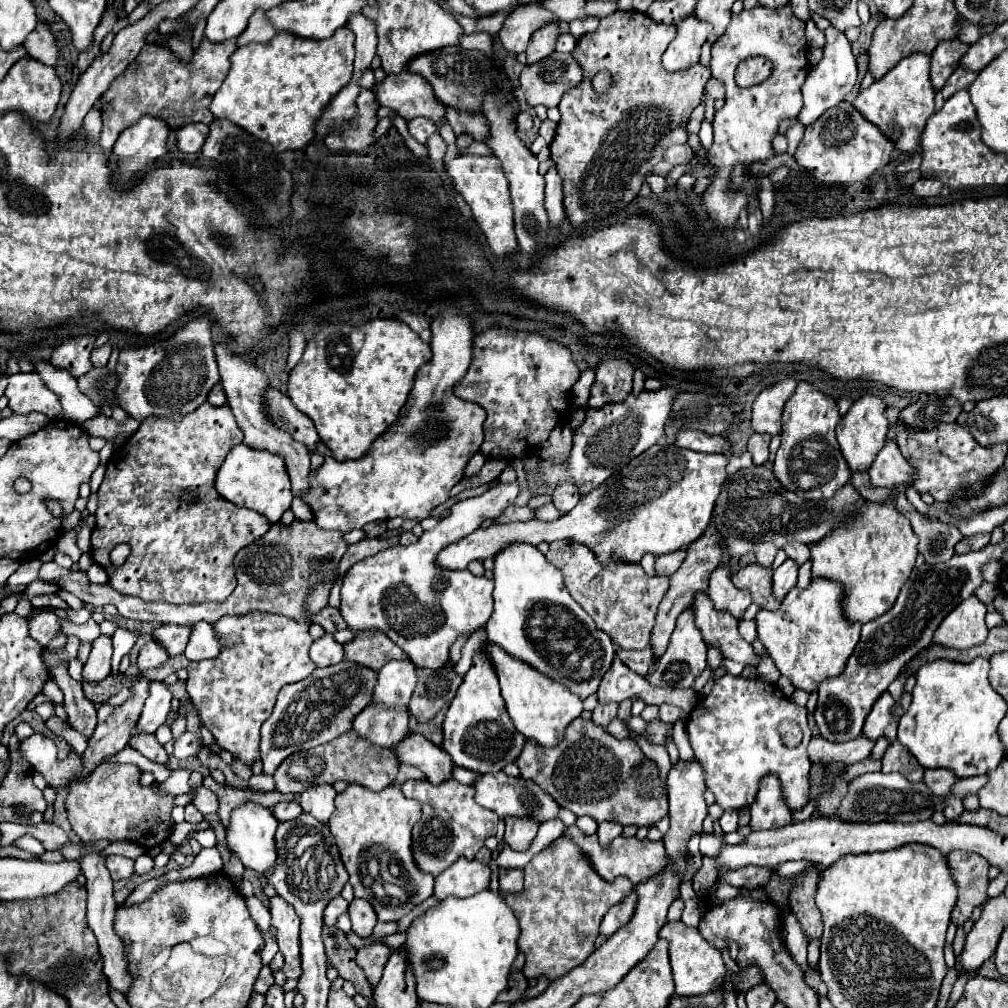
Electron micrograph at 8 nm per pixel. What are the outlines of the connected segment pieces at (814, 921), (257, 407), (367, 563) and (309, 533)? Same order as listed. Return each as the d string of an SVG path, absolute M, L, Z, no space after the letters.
M811 866L803 872L805 884L801 888L795 888L789 896L789 908L797 916L805 938L807 940L821 940L823 934L823 922L821 922L821 912L815 904L815 890L817 890L817 868Z
M219 344L215 346L215 356L217 356L217 364L219 364L219 374L221 374L221 384L223 390L227 394L227 404L233 410L233 416L239 424L239 428L245 434L245 444L255 446L255 448L265 448L273 454L279 454L285 458L287 464L287 472L291 476L291 484L293 484L293 496L301 496L303 492L309 490L309 458L311 452L305 444L293 440L293 436L289 436L287 432L277 430L271 420L267 420L265 414L265 406L263 406L263 388L267 388L267 376L253 364L247 364L243 358L229 354L229 350Z
M517 482L513 484L497 484L497 488L487 490L481 496L459 500L451 506L451 514L443 518L433 530L423 532L417 544L409 546L391 546L375 556L369 556L357 564L353 564L347 574L343 576L341 584L341 616L353 632L373 630L387 634L395 644L401 646L403 652L409 654L411 662L421 668L437 670L449 662L449 648L457 640L457 636L465 634L471 636L473 632L481 630L493 614L493 580L485 576L473 576L469 570L447 570L437 564L437 554L471 532L475 532L483 520L497 518L507 506L513 504L517 496Z
M281 522L273 524L271 530L249 544L249 548L243 548L235 556L235 574L237 574L237 588L231 592L231 596L225 602L207 602L207 604L191 604L191 606L173 606L167 602L145 602L141 598L125 596L113 590L109 584L93 584L89 582L87 574L77 570L65 570L57 566L55 562L41 564L39 578L41 580L59 580L59 588L75 594L81 598L85 604L105 606L105 604L115 604L119 614L123 618L133 618L139 622L155 622L159 624L195 624L195 622L217 622L221 616L227 614L247 614L253 610L263 610L271 614L281 614L289 618L301 618L305 616L303 612L303 602L307 596L307 590L313 588L313 584L321 580L331 580L333 572L337 572L337 564L341 560L341 554L345 552L347 544L343 542L341 532L333 530L323 530L317 528L315 522L293 522L291 526L283 526Z

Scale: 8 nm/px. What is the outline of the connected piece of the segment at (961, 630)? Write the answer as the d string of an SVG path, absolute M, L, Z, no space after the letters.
M975 596L963 600L939 624L933 636L933 642L947 646L947 648L957 648L957 650L967 650L971 646L985 642L987 638L985 614L987 614L985 604L977 600Z

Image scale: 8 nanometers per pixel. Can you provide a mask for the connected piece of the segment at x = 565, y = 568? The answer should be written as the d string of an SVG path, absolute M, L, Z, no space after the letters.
M557 540L549 546L547 560L563 572L565 586L575 602L595 620L597 628L607 632L615 648L643 650L649 644L651 628L661 598L669 588L669 578L651 578L641 572L639 564L609 564L609 568L597 564L597 558L589 548L573 540Z

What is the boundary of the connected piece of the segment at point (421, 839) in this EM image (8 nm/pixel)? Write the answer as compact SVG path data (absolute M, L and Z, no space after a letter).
M455 778L437 786L427 780L407 780L401 790L407 798L415 798L423 806L423 816L413 828L413 856L423 872L439 876L459 856L473 860L483 848L485 838L497 834L499 816L475 802L473 786L465 786Z

